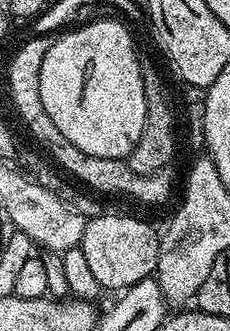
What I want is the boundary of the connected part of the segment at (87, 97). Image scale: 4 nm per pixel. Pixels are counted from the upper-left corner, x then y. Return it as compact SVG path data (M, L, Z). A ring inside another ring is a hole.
M112 16L87 22L78 25L78 30L69 28L54 37L47 56L43 56L39 72L39 96L43 96L43 108L47 116L55 120L55 128L59 128L59 132L63 132L63 136L67 136L75 148L91 156L128 159L143 132L147 104L141 75L142 59L137 58L137 46L128 28L116 20L121 21Z

